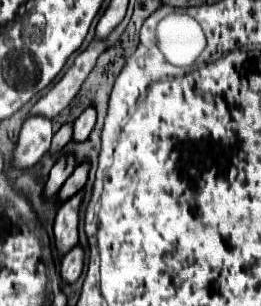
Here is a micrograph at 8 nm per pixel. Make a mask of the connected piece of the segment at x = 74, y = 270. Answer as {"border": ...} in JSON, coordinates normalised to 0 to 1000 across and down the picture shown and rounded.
{"border":[[[284,807],[261,833],[245,833],[245,846],[230,859],[230,905],[245,925],[276,931],[276,925],[291,925],[307,892],[314,892],[314,814]]]}

